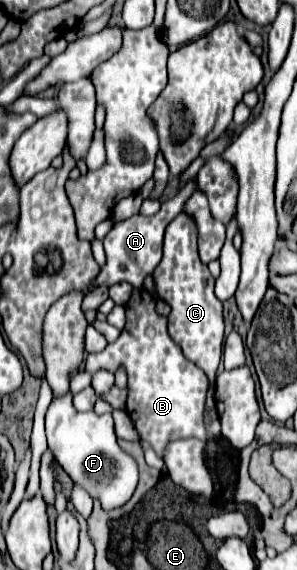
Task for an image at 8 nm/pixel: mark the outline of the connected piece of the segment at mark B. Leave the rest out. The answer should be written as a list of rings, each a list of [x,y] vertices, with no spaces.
[[[136,289],[126,307],[126,327],[122,329],[120,337],[110,343],[100,353],[90,353],[86,359],[86,371],[96,373],[98,369],[116,371],[120,365],[126,367],[128,373],[128,415],[130,419],[138,419],[138,433],[144,441],[148,441],[158,455],[162,455],[162,447],[170,443],[170,439],[206,439],[206,427],[204,427],[204,399],[208,391],[208,377],[202,369],[198,369],[192,361],[188,361],[182,353],[182,349],[172,341],[168,335],[168,319],[156,313],[156,301],[154,297],[144,291]]]

